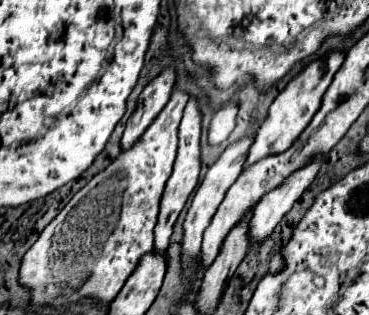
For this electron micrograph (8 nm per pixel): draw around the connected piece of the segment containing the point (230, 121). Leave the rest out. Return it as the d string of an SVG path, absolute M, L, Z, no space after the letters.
M230 98L222 108L216 110L210 130L208 130L208 142L210 144L220 144L228 138L228 134L234 130L234 122L236 122L236 114L238 114L238 98Z

